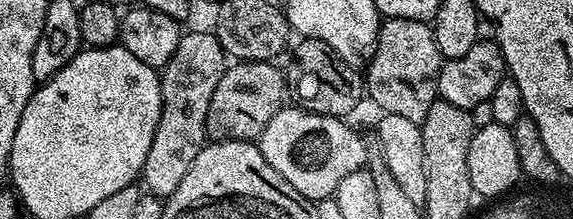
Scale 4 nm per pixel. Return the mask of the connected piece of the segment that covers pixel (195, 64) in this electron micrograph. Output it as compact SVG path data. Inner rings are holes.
M188 31L183 34L178 42L176 53L162 69L160 78L162 80L161 95L162 107L160 121L156 125L156 137L152 137L152 149L148 149L148 157L142 166L141 182L146 182L145 190L149 194L159 197L169 197L176 193L180 181L184 181L184 173L196 161L196 157L202 152L208 142L206 134L206 118L208 107L211 105L212 94L219 84L220 77L226 68L226 54L213 32Z

